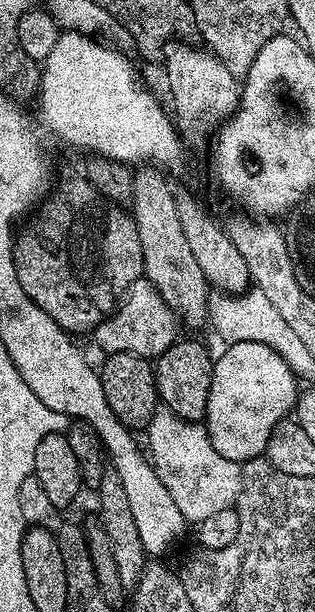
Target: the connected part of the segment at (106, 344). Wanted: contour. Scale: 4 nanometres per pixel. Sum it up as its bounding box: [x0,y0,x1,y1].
[93,279,177,359]

